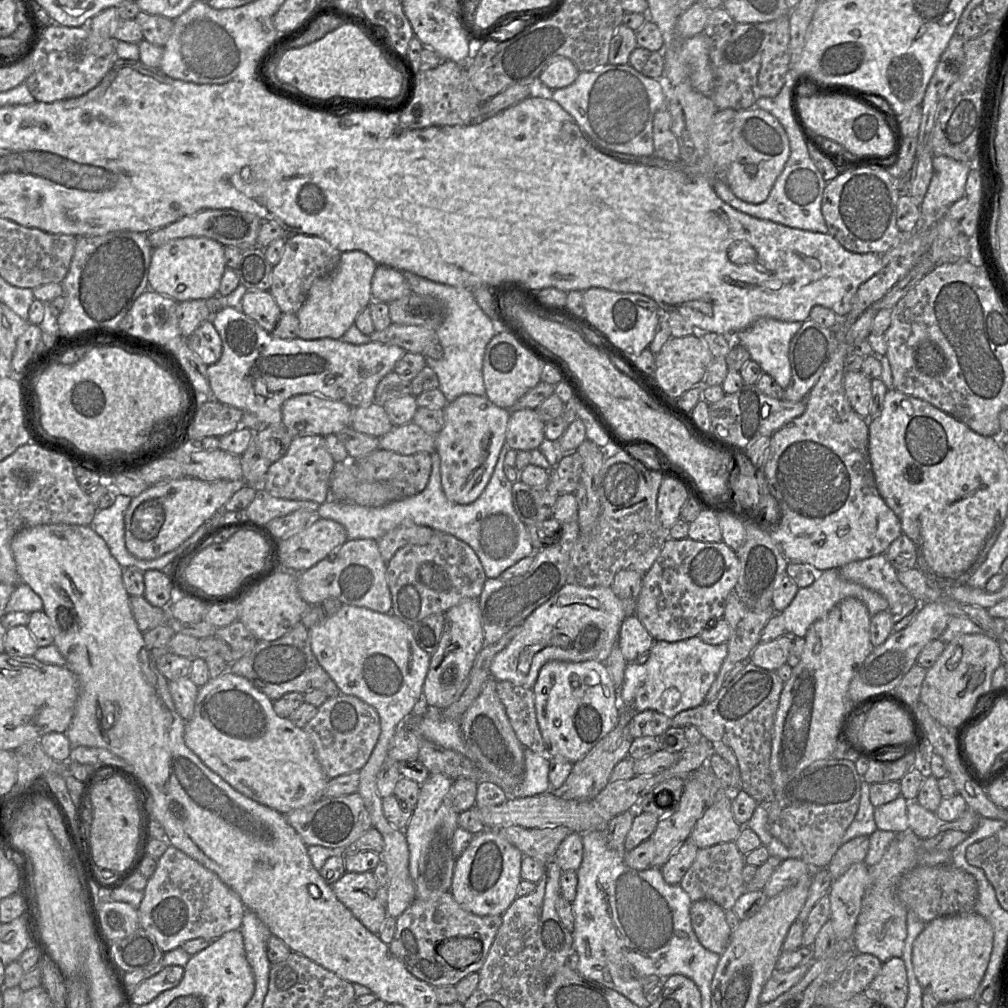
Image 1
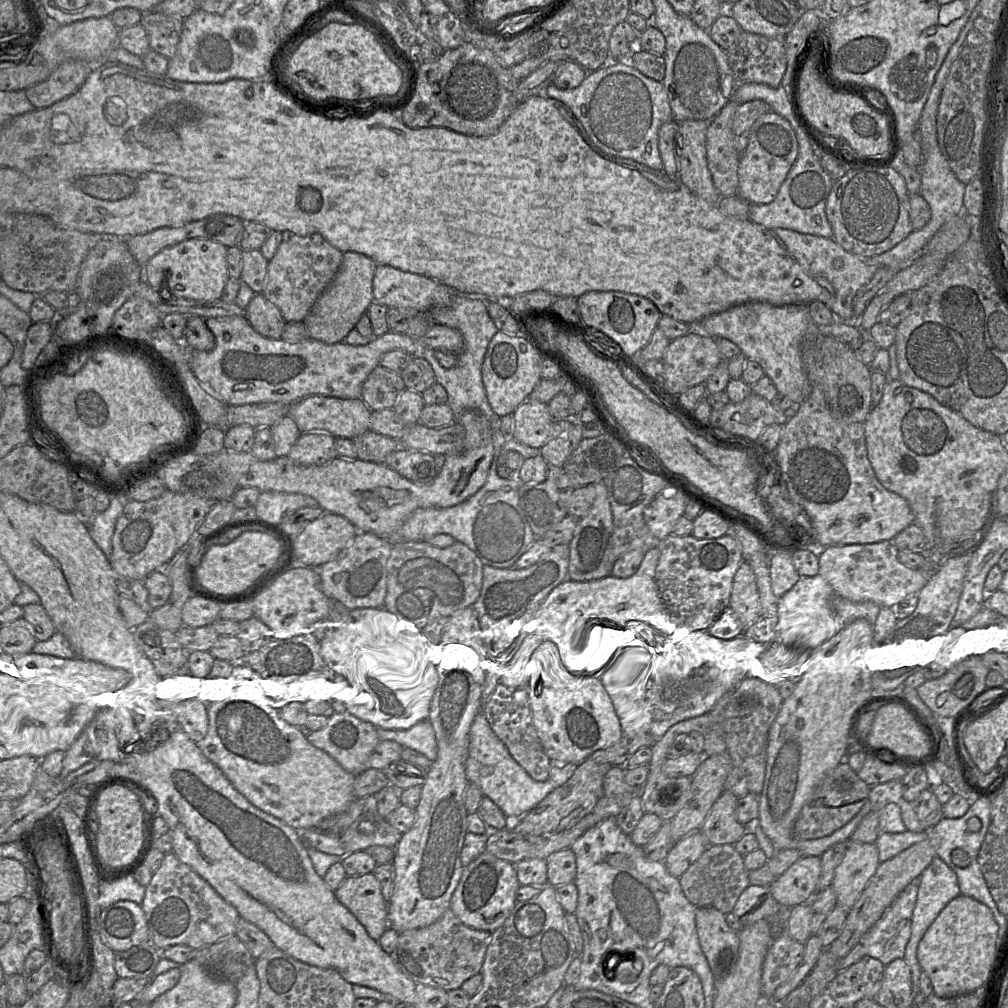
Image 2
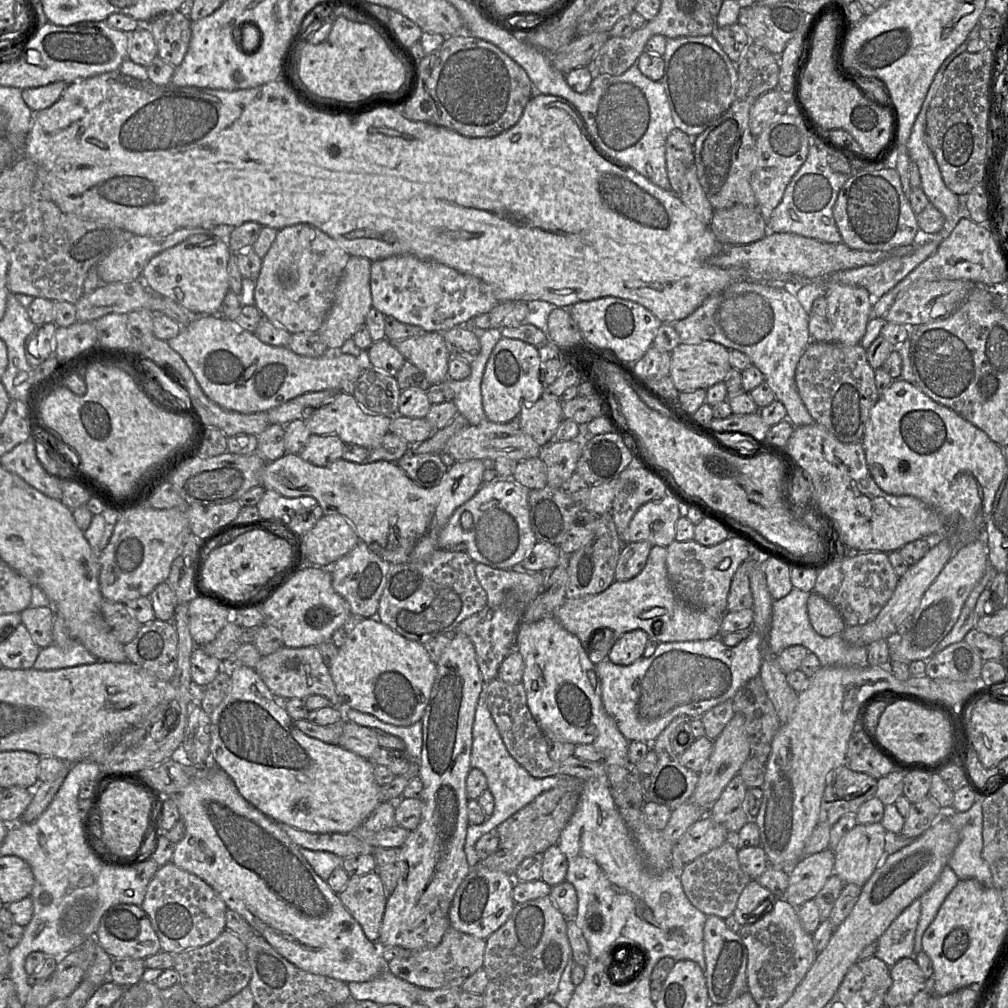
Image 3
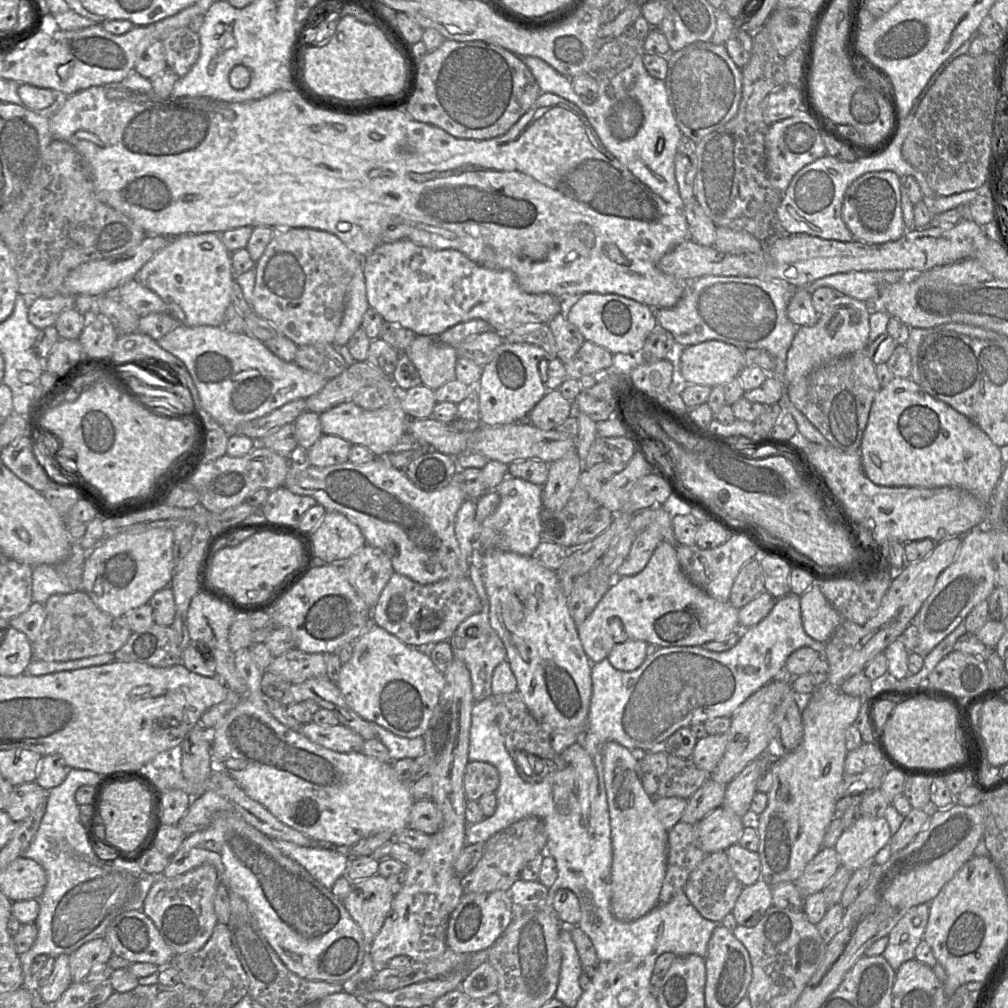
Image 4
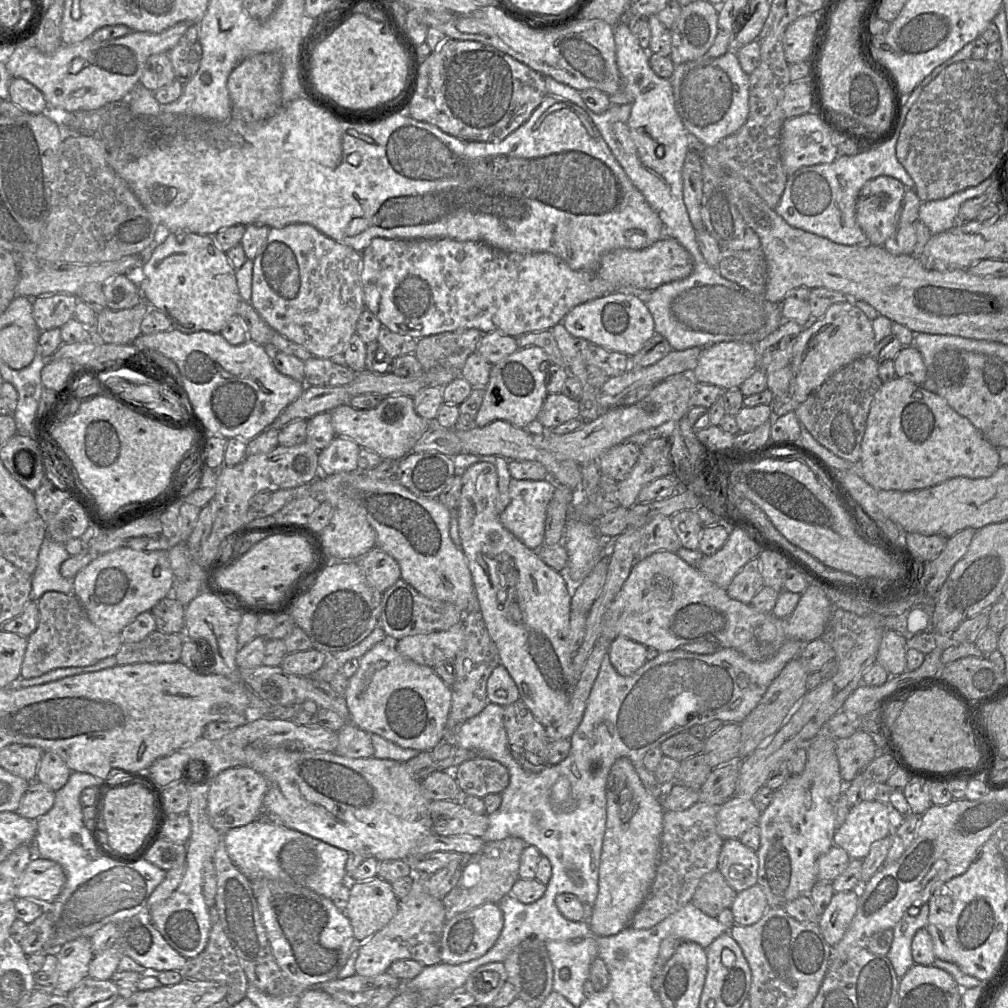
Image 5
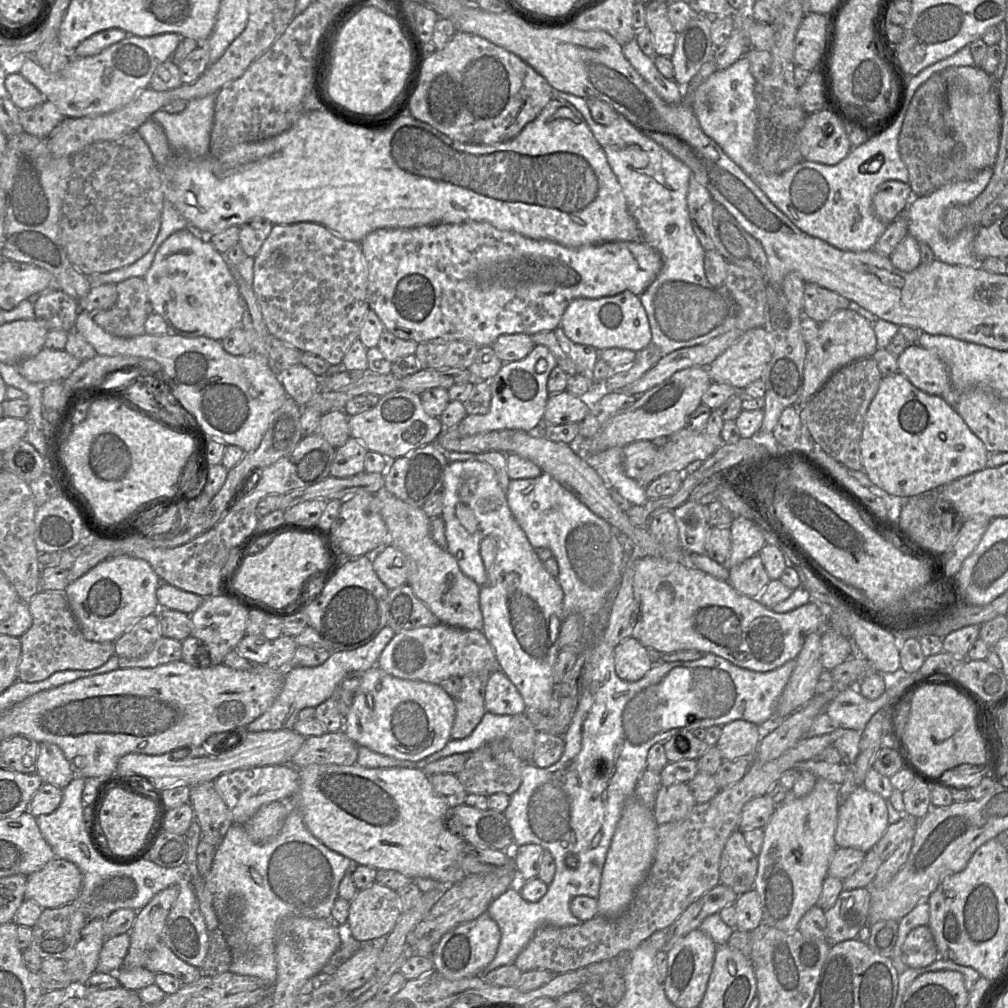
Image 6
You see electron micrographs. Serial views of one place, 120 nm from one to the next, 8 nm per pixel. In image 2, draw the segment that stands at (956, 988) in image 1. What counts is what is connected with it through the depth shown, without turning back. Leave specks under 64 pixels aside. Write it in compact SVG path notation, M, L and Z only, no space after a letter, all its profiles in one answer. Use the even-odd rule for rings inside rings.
M960 894L951 900L918 944L917 958L932 981L934 994L948 998L985 986L994 962L999 926L985 904Z

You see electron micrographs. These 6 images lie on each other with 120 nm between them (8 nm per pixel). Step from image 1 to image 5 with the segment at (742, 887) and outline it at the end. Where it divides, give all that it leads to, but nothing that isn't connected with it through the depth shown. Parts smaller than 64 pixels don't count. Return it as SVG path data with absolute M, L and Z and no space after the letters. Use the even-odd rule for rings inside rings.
M715 869L702 877L691 901L706 915L717 918L722 910L731 909L736 895L721 872Z

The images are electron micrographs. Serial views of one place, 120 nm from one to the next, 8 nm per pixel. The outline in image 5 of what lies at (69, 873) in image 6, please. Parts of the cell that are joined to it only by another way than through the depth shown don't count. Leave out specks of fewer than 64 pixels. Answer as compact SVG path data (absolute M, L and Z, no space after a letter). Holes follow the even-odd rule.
M35 856L23 871L16 892L16 899L34 900L40 906L55 901L66 883L60 864Z

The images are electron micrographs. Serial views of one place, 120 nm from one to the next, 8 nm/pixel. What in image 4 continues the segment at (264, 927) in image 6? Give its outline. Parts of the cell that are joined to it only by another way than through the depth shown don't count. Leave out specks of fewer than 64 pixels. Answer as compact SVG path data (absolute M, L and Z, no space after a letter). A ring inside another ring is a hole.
M272 840L274 846L285 856L296 861L319 883L327 889L331 889L335 881L345 875L349 857L333 848L303 847L285 840Z

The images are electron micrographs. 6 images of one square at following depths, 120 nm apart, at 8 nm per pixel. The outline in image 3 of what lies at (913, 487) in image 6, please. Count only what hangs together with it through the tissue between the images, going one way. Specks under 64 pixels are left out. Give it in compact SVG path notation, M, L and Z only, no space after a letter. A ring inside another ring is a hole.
M894 379L871 408L861 443L869 472L877 486L890 495L914 496L942 515L945 539L973 535L965 545L984 534L1007 460L1003 455L1004 447L994 443L982 430L936 403L914 385Z

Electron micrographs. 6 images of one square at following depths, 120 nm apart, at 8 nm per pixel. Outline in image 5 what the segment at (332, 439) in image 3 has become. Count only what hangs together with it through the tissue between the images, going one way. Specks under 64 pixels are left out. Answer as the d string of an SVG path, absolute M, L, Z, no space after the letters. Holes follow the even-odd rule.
M336 436L326 448L319 452L320 473L329 476L359 470L360 449L361 447L352 439Z

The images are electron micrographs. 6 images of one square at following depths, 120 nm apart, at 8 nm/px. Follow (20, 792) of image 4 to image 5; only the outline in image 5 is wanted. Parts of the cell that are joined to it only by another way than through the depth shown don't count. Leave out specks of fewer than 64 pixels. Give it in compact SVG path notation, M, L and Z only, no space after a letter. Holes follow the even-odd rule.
M37 780L29 782L16 813L27 819L36 820L52 808L55 792Z

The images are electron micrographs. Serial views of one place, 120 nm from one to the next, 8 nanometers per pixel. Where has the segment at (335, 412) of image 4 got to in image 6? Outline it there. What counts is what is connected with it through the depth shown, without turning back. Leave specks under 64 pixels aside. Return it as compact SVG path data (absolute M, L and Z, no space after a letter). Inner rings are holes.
M399 389L380 397L372 409L350 416L349 429L350 436L363 443L368 451L380 453L389 461L433 444L444 431L439 417L426 414L419 395Z

